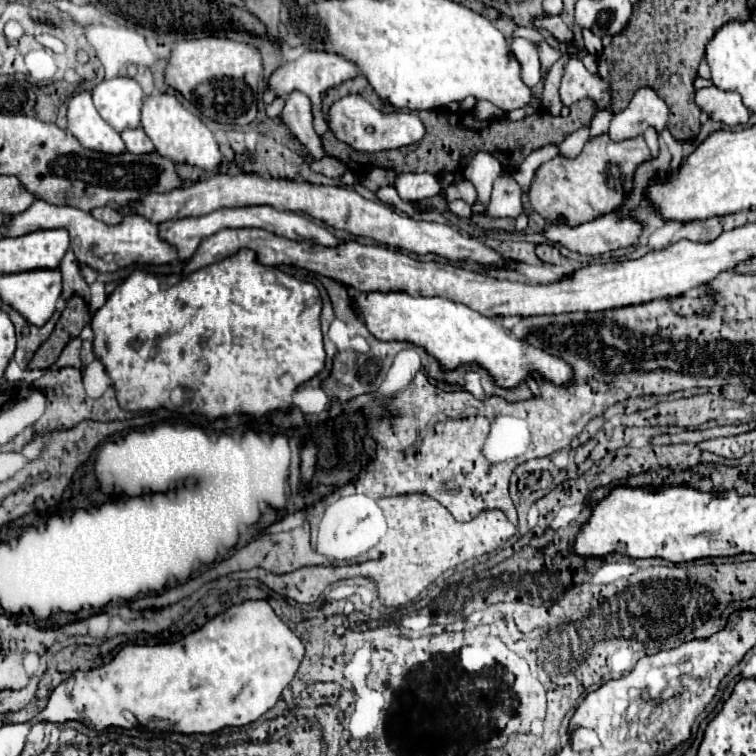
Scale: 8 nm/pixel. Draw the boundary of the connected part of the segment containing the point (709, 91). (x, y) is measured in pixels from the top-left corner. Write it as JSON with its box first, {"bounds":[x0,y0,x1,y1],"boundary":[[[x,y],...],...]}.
{"bounds":[696,85,750,127],"boundary":[[[716,85],[698,89],[696,91],[696,103],[712,119],[722,121],[722,123],[726,123],[730,127],[746,123],[748,117],[750,117],[748,107],[742,103],[742,97],[738,93],[722,91]]]}

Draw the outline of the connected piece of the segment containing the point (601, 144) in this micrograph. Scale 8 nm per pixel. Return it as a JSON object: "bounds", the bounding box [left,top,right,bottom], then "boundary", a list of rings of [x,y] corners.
{"bounds":[528,133,650,225],"boundary":[[[608,133],[588,139],[582,153],[574,159],[556,155],[552,161],[542,163],[532,179],[528,189],[530,205],[546,221],[556,219],[558,215],[566,217],[570,225],[592,221],[604,213],[614,211],[622,205],[622,199],[632,191],[632,177],[636,167],[650,157],[650,149],[642,135],[634,139],[624,139],[614,143]]]}

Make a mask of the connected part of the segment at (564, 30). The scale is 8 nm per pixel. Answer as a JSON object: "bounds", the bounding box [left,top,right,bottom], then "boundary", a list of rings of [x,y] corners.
{"bounds":[532,13,572,39],"boundary":[[[544,13],[542,17],[534,17],[532,23],[536,29],[542,29],[542,31],[554,35],[556,39],[572,39],[572,31],[562,23],[560,15],[546,15]]]}

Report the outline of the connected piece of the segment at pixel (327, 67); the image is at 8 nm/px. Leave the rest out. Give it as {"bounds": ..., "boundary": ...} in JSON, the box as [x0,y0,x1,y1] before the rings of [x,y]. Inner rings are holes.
{"bounds":[264,51,360,139],"boundary":[[[306,51],[302,53],[298,59],[294,61],[286,61],[282,63],[278,69],[274,69],[274,73],[268,77],[266,89],[264,89],[264,103],[272,103],[274,97],[280,97],[282,93],[292,93],[292,91],[302,91],[310,97],[312,101],[312,109],[314,109],[314,131],[318,131],[318,137],[322,139],[322,135],[328,129],[328,123],[324,121],[324,117],[320,115],[320,103],[322,103],[322,93],[330,87],[340,85],[346,79],[356,77],[360,71],[356,69],[354,63],[346,61],[340,55],[332,55],[332,53],[324,53],[324,51]]]}

